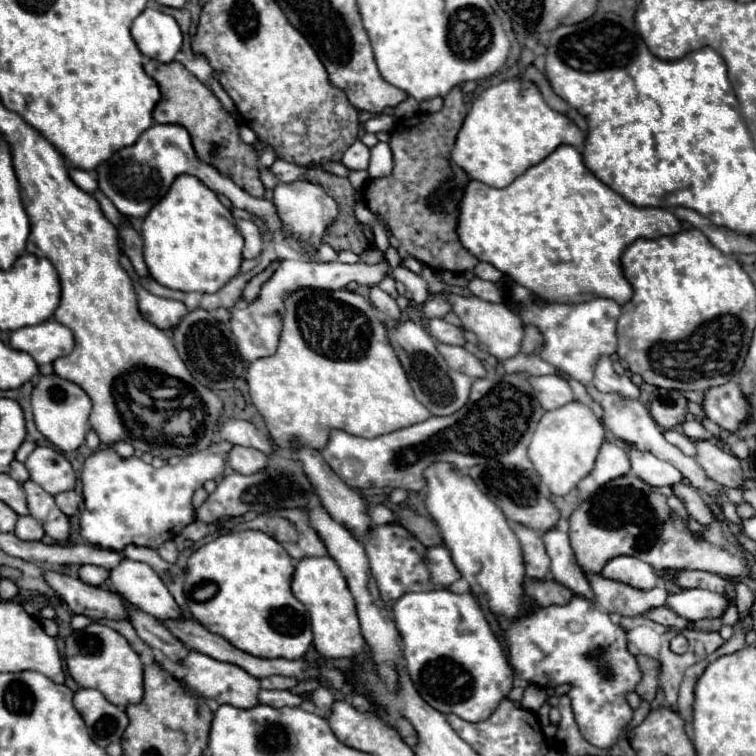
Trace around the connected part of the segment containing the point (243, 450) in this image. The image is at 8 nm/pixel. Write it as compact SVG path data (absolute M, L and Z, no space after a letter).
M235 445L229 451L229 465L241 475L249 475L249 473L257 473L257 471L265 469L267 457L265 457L265 453L261 453L257 449L247 449L247 447Z

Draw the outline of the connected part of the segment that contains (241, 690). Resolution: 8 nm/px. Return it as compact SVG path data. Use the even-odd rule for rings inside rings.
M191 651L187 655L185 667L189 669L189 673L187 673L187 677L183 677L183 681L185 681L187 687L195 689L199 695L203 695L207 699L213 699L219 705L229 703L229 705L239 707L239 709L251 709L253 705L259 705L257 697L261 693L261 683L259 683L257 677L249 675L241 667L231 665L231 663L221 663L221 661L211 659L211 657L203 655L203 653L197 653L197 651Z

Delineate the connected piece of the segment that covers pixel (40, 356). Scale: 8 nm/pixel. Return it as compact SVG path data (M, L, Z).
M49 319L45 323L33 325L33 327L21 327L21 329L13 331L9 335L9 345L13 349L29 353L39 365L45 365L45 363L53 363L57 357L65 357L65 355L69 355L73 351L73 333L71 333L69 327Z

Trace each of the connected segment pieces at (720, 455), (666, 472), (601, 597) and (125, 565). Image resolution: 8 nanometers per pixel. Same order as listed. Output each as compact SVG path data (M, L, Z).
M697 441L695 447L697 447L695 459L711 479L725 487L743 489L743 471L739 459L731 451L725 451L719 443L711 441Z
M637 449L629 451L631 457L631 473L653 487L673 487L683 483L683 473L667 461L657 459L651 453L643 453Z
M587 573L585 577L597 597L599 607L607 613L635 617L635 615L645 613L647 609L665 605L665 599L667 599L665 585L657 585L655 589L641 591L641 589L635 589L635 587L619 583L619 581L605 579L599 573Z
M123 559L111 569L107 587L155 619L179 617L179 605L161 577L147 563Z

